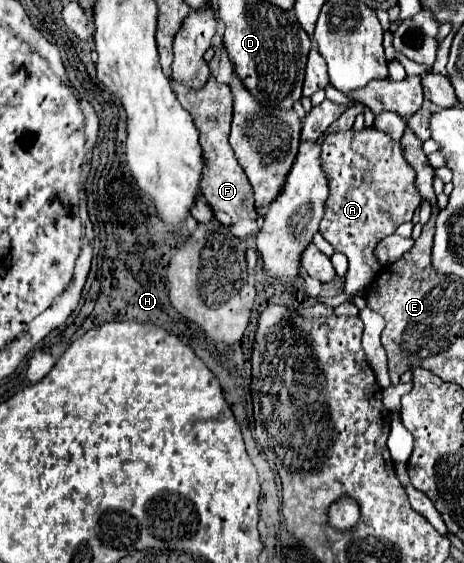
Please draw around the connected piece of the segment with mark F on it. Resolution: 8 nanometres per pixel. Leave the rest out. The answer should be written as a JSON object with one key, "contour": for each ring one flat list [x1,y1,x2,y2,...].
{"contour":[[210,74,208,82,194,90,188,86,182,86,180,82,172,80,172,90,176,92,176,98,180,104,192,114,196,128,200,130,200,142,204,148,204,156,208,164,208,170,204,172,204,200,212,206,214,212,224,212,230,216,230,222,236,224,238,220,250,218,256,220,256,208,254,208,254,192,252,186,238,164,230,144,228,144,228,134,230,134,230,122,232,122,232,92,228,84,218,84,216,78]]}

